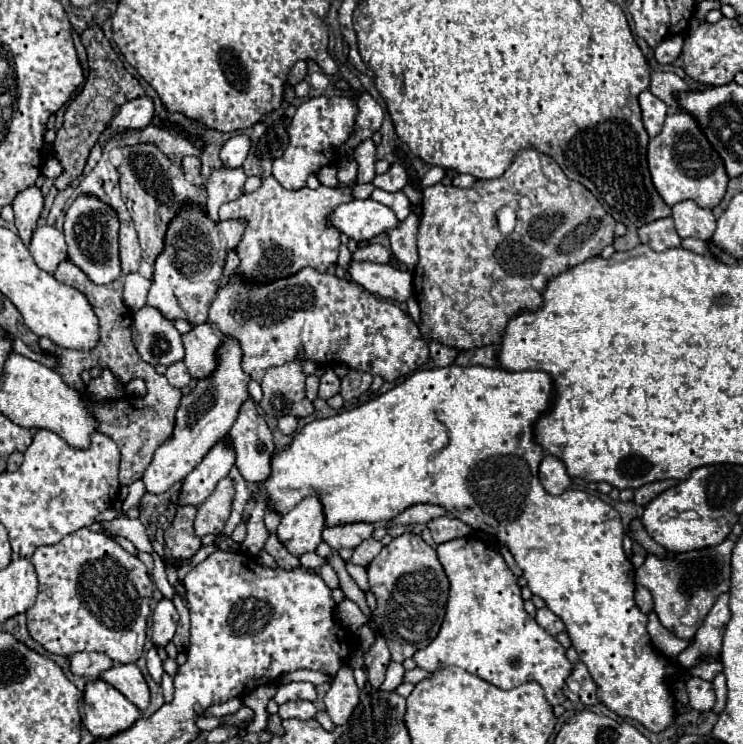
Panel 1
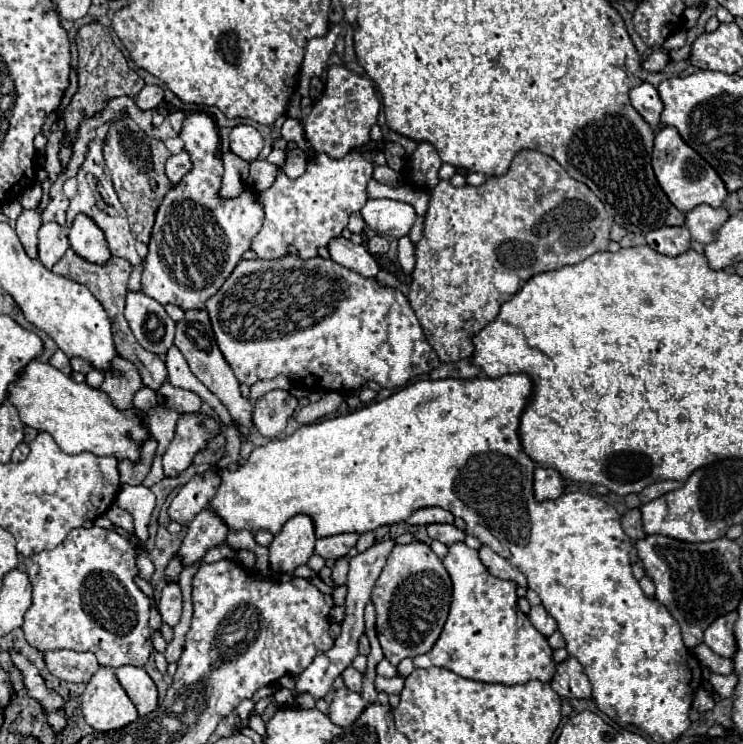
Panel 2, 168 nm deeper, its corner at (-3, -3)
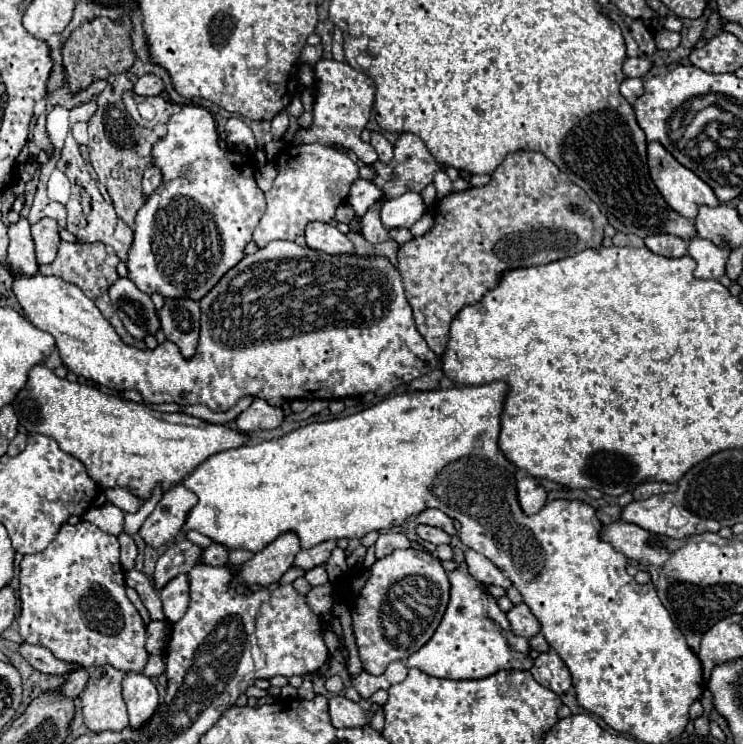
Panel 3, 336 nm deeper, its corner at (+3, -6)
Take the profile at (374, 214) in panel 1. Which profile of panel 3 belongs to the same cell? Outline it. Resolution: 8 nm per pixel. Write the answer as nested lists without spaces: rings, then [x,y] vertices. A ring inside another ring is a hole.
[[[407,192],[399,198],[391,198],[391,200],[385,200],[381,204],[381,210],[379,210],[379,216],[381,216],[381,222],[387,230],[393,230],[393,228],[411,228],[425,212],[425,204],[421,200],[419,194],[415,192]]]

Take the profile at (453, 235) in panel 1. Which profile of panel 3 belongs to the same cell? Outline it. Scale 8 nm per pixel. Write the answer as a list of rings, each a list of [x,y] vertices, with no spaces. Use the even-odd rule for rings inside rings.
[[[523,150],[507,154],[487,186],[451,192],[449,196],[437,200],[435,226],[427,234],[403,244],[399,250],[397,270],[401,272],[419,334],[425,338],[427,346],[437,354],[437,358],[441,358],[447,350],[451,322],[457,318],[459,310],[481,302],[487,290],[493,290],[507,270],[549,264],[575,256],[587,248],[597,250],[601,246],[605,226],[607,218],[601,214],[599,206],[549,158],[539,152]]]

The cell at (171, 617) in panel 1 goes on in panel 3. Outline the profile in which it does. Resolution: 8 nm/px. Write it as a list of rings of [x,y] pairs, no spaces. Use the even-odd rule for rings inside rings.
[[[179,574],[167,586],[163,586],[163,590],[159,590],[159,598],[163,602],[165,618],[171,624],[175,624],[185,614],[187,604],[189,604],[189,582],[187,582],[187,574]]]

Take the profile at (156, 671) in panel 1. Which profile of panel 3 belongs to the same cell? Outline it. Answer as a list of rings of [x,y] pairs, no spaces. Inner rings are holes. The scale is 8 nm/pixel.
[[[127,588],[127,598],[133,602],[133,606],[139,610],[139,614],[141,614],[141,618],[143,618],[143,622],[145,622],[145,626],[149,626],[149,622],[151,622],[151,618],[149,618],[149,612],[147,612],[147,608],[145,608],[145,604],[141,602],[141,598],[139,598],[139,594],[133,590],[133,588]]]

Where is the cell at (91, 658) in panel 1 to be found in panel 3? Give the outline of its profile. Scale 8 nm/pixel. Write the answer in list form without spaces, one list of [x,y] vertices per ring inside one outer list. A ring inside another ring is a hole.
[[[21,644],[21,656],[39,672],[43,674],[57,674],[57,676],[69,676],[71,670],[77,670],[77,664],[63,662],[55,658],[47,648],[43,646],[33,646],[33,644]]]

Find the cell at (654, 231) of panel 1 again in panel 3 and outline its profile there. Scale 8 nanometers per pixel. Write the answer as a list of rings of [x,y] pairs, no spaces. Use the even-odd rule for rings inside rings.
[[[655,234],[645,238],[645,246],[665,258],[681,258],[687,254],[687,242],[673,234]]]

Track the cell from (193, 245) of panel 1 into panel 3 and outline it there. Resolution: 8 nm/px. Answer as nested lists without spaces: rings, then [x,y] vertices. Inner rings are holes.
[[[183,106],[181,112],[173,114],[167,122],[167,136],[163,140],[159,140],[155,146],[153,146],[153,158],[155,158],[155,166],[161,168],[163,172],[163,182],[161,186],[147,198],[147,202],[143,204],[143,208],[137,212],[137,218],[135,218],[135,240],[133,240],[133,246],[129,250],[129,260],[127,260],[127,268],[129,268],[129,278],[131,282],[143,290],[145,294],[161,294],[163,298],[171,300],[171,298],[191,298],[191,300],[201,300],[221,278],[225,272],[229,272],[243,256],[245,256],[245,246],[247,242],[251,242],[251,234],[255,230],[255,226],[259,224],[263,212],[265,212],[265,194],[259,190],[259,186],[255,184],[255,164],[251,162],[251,156],[245,156],[245,154],[239,154],[239,152],[231,152],[231,150],[223,150],[219,146],[219,138],[217,138],[217,128],[215,128],[215,120],[213,116],[209,114],[209,110],[201,108],[201,106]]]

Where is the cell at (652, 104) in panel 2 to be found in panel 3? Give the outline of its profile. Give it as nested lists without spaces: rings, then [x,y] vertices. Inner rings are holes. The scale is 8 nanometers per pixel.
[[[627,78],[623,84],[621,84],[621,94],[625,96],[625,100],[633,106],[635,100],[639,96],[643,96],[643,80],[641,78]]]

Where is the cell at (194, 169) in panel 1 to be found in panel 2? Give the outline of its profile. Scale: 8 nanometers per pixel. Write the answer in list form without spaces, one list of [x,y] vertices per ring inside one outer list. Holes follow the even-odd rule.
[[[183,151],[183,153],[171,155],[171,157],[165,161],[165,175],[167,175],[167,179],[169,179],[173,185],[177,185],[177,183],[181,181],[181,177],[189,171],[189,167],[191,167],[189,155],[185,155],[185,151]]]

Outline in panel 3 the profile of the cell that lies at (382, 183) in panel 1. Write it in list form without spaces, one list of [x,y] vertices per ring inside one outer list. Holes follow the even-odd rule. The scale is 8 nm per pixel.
[[[371,132],[371,146],[375,148],[375,152],[379,154],[379,160],[383,164],[391,162],[391,158],[393,158],[393,146],[389,144],[389,140],[385,136],[381,136],[377,132]]]

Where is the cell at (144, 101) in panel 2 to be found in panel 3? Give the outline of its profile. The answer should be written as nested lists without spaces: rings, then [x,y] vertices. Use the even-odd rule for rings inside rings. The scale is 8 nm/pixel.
[[[145,74],[135,82],[133,92],[139,96],[159,96],[163,92],[163,80],[159,76]]]

